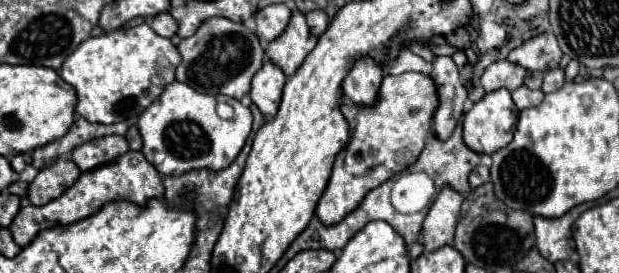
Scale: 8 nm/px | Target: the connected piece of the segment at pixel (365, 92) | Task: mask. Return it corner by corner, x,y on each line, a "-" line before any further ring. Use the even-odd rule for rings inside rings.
361,58
353,64
351,72
347,74
343,82
343,94
351,104
375,106
381,80
383,70
371,58

